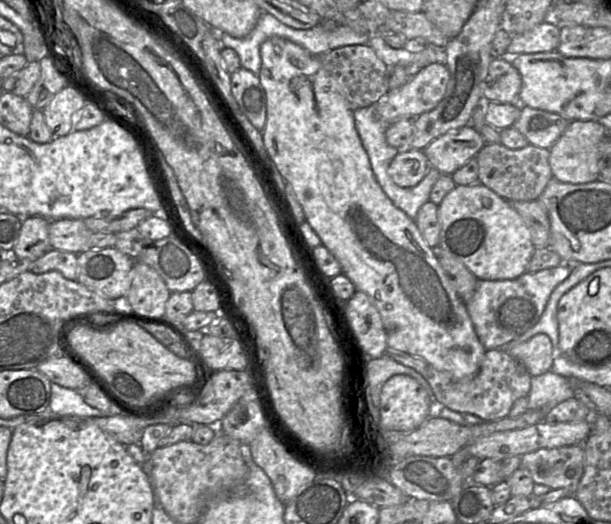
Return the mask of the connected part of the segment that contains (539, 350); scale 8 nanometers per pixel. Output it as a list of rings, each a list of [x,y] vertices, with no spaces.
[[[543,333],[513,347],[509,354],[521,362],[532,377],[550,371],[555,358],[551,340]]]

